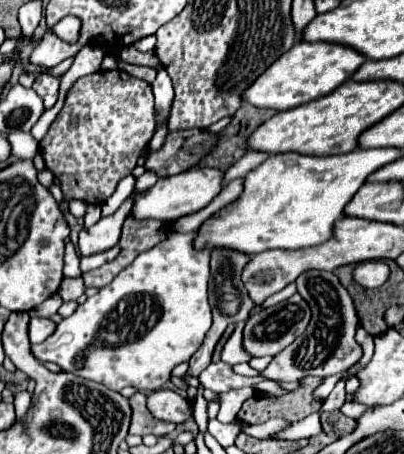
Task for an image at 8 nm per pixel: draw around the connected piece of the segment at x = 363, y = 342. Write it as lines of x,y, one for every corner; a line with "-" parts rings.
358,328
358,332
356,332
356,342
362,346
364,356
362,356
362,360
360,360
356,366
350,368
350,376
354,376
358,370
362,370
362,366
364,366
366,362
370,362
372,352
374,352
374,338
372,338
368,332
364,332
364,328

